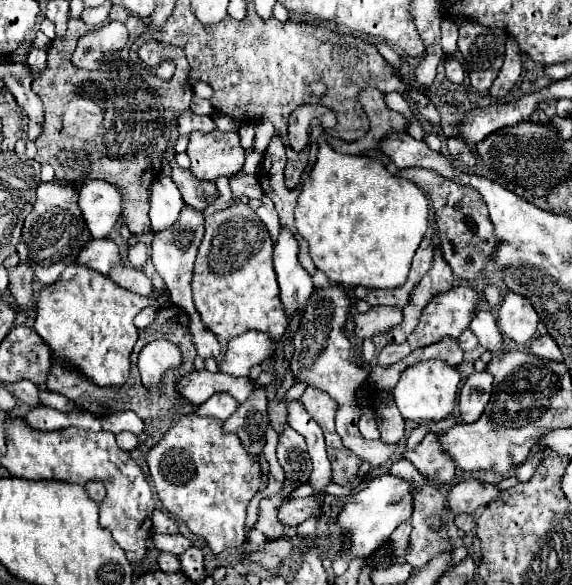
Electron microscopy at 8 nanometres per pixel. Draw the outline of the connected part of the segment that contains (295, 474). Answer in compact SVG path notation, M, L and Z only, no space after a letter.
M286 427L278 441L278 461L284 469L284 477L292 483L306 483L310 469L306 463L306 439L292 427Z

